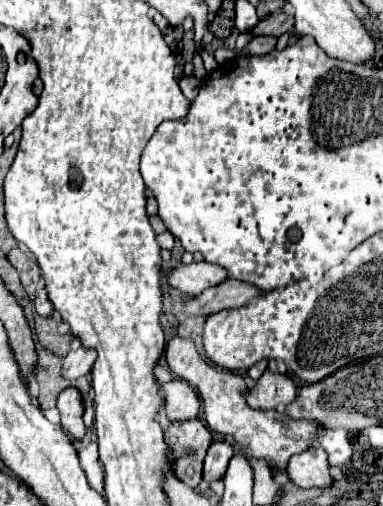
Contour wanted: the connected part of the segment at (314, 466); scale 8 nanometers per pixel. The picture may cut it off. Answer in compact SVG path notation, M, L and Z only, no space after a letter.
M311 447L297 457L291 457L291 463L287 467L289 479L299 487L331 487L331 465L327 459L327 453L321 447Z

